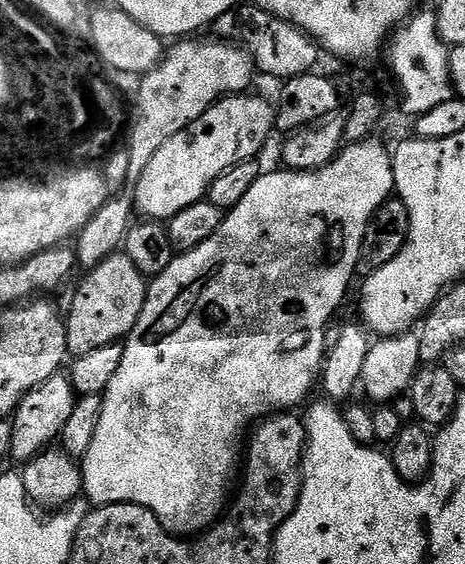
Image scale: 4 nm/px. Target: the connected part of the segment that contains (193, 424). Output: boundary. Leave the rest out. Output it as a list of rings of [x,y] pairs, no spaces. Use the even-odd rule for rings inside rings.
[[[375,140],[346,144],[333,161],[321,169],[262,172],[260,179],[251,186],[251,191],[247,191],[247,195],[239,199],[235,208],[226,212],[219,231],[215,231],[215,235],[211,235],[207,243],[199,243],[199,247],[186,253],[177,253],[167,271],[163,271],[148,282],[139,323],[135,323],[135,327],[124,342],[123,363],[119,363],[115,379],[111,379],[111,383],[105,388],[95,439],[91,439],[91,447],[80,462],[81,478],[85,484],[83,493],[94,506],[147,507],[157,516],[159,523],[168,533],[182,539],[206,532],[222,516],[231,497],[228,485],[232,483],[233,476],[235,481],[243,461],[247,434],[258,422],[270,415],[296,410],[298,408],[296,405],[312,391],[313,385],[315,389],[318,384],[321,366],[327,356],[325,328],[328,327],[329,320],[336,315],[337,307],[344,303],[345,292],[348,291],[353,277],[355,278],[359,251],[367,235],[367,223],[371,223],[375,211],[379,211],[381,204],[390,200],[395,193],[390,150],[388,148],[385,150]]]

